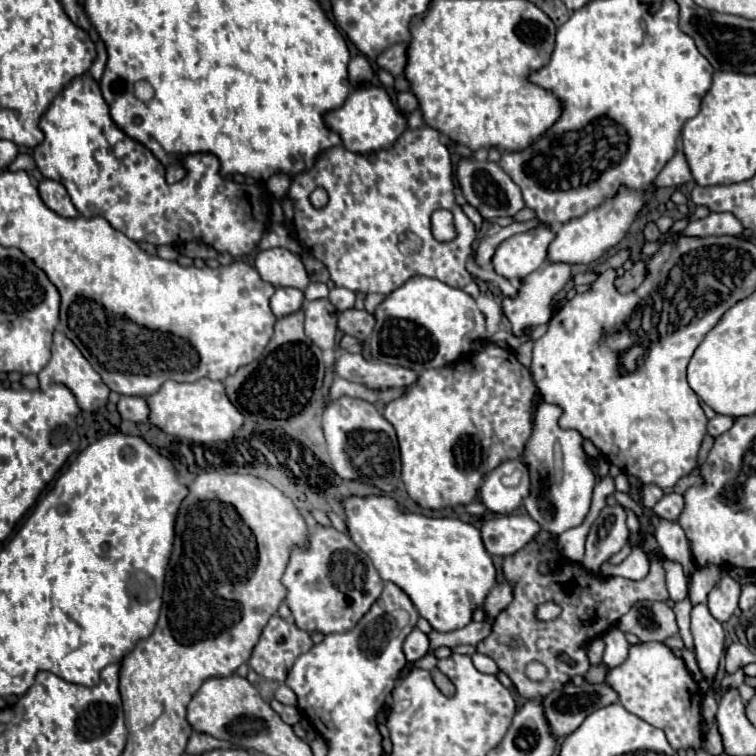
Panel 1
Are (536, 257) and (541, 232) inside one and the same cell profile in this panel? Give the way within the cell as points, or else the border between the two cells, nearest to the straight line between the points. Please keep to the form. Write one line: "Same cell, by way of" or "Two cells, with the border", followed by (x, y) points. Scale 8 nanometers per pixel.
Same cell, by way of (540, 245)

